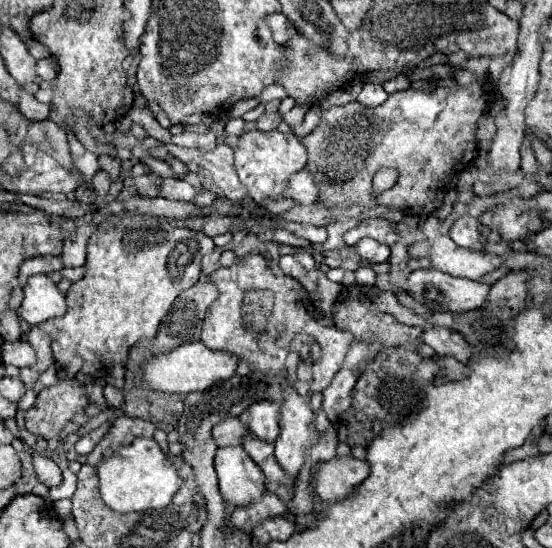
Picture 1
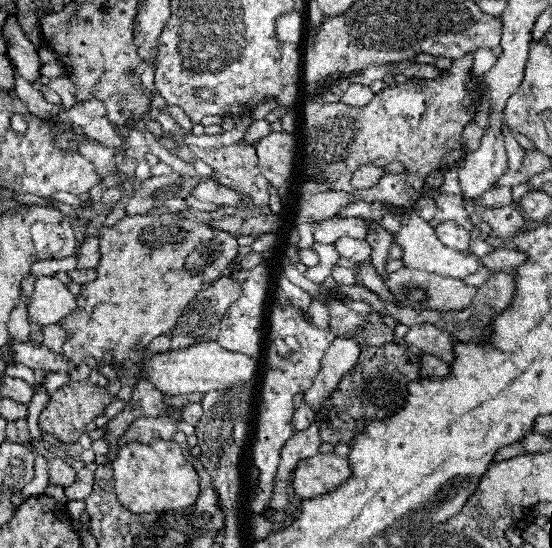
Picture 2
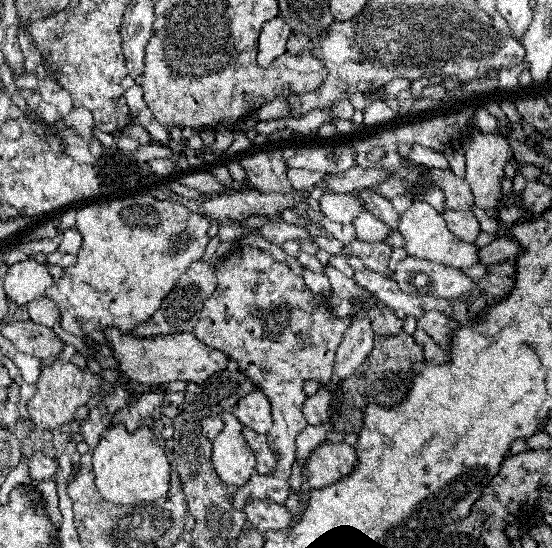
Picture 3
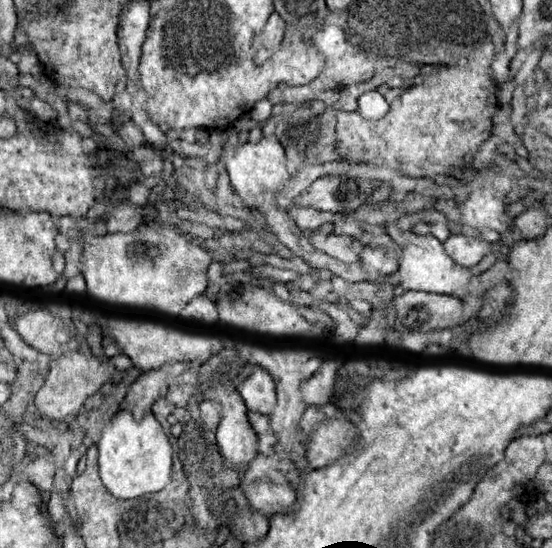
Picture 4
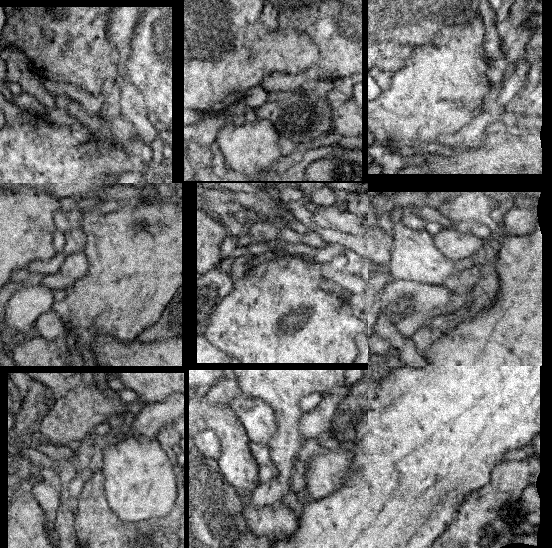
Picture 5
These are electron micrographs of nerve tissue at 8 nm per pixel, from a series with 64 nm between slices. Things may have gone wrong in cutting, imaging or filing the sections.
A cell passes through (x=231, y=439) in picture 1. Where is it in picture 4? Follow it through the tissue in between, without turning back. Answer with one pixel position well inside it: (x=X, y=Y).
(x=210, y=412)

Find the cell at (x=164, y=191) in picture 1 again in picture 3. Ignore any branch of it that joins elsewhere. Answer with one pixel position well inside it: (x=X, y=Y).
(x=200, y=181)

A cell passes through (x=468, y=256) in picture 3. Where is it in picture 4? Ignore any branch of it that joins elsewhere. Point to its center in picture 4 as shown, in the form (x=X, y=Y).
(x=424, y=262)

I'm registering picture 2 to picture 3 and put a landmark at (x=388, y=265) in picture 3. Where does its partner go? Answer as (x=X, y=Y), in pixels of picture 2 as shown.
(x=375, y=279)

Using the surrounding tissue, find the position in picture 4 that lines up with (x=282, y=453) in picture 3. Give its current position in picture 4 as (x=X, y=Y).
(x=287, y=434)

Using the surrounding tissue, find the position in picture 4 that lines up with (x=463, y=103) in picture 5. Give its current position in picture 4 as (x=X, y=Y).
(x=472, y=124)

